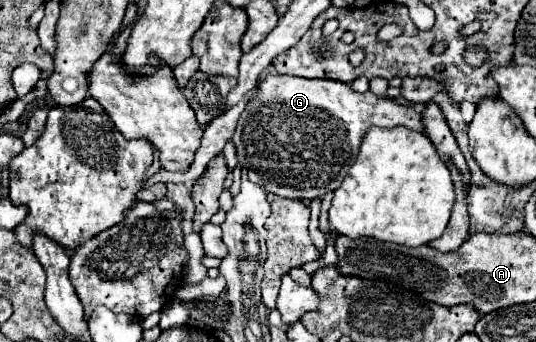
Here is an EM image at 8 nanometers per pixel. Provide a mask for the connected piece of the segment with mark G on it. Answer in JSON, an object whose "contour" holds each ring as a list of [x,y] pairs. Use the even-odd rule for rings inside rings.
{"contour":[[[267,75],[259,83],[257,97],[247,103],[239,127],[235,129],[233,143],[237,147],[239,165],[247,169],[247,177],[259,183],[267,193],[291,199],[317,199],[329,191],[335,191],[347,177],[357,153],[361,139],[369,127],[407,127],[425,133],[421,115],[407,105],[399,105],[393,99],[377,97],[371,91],[357,93],[345,83],[335,83],[329,79],[303,79],[291,75]]]}

